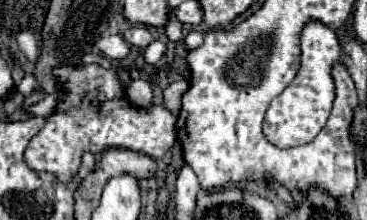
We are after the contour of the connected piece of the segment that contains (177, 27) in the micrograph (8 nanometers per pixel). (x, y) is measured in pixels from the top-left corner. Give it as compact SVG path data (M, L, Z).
M173 17L173 19L169 21L169 25L165 27L165 34L167 39L172 42L178 42L182 38L181 23L179 23L175 17Z

